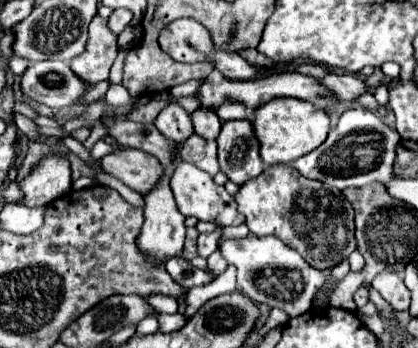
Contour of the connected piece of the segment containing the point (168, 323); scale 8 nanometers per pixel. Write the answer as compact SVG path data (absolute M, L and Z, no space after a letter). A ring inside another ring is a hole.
M160 314L158 322L160 322L160 330L162 332L172 332L172 330L184 328L186 318L182 314Z

